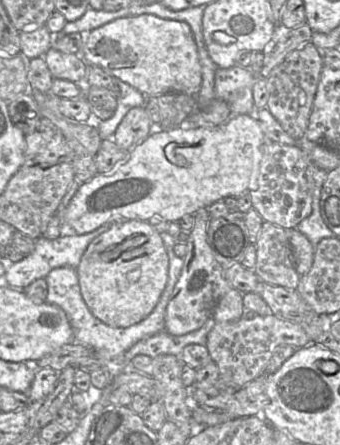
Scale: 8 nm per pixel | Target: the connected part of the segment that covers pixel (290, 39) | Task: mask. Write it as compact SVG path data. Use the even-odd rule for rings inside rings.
M307 22L295 28L282 26L282 38L269 55L265 55L261 77L267 78L287 55L312 40L313 30Z

